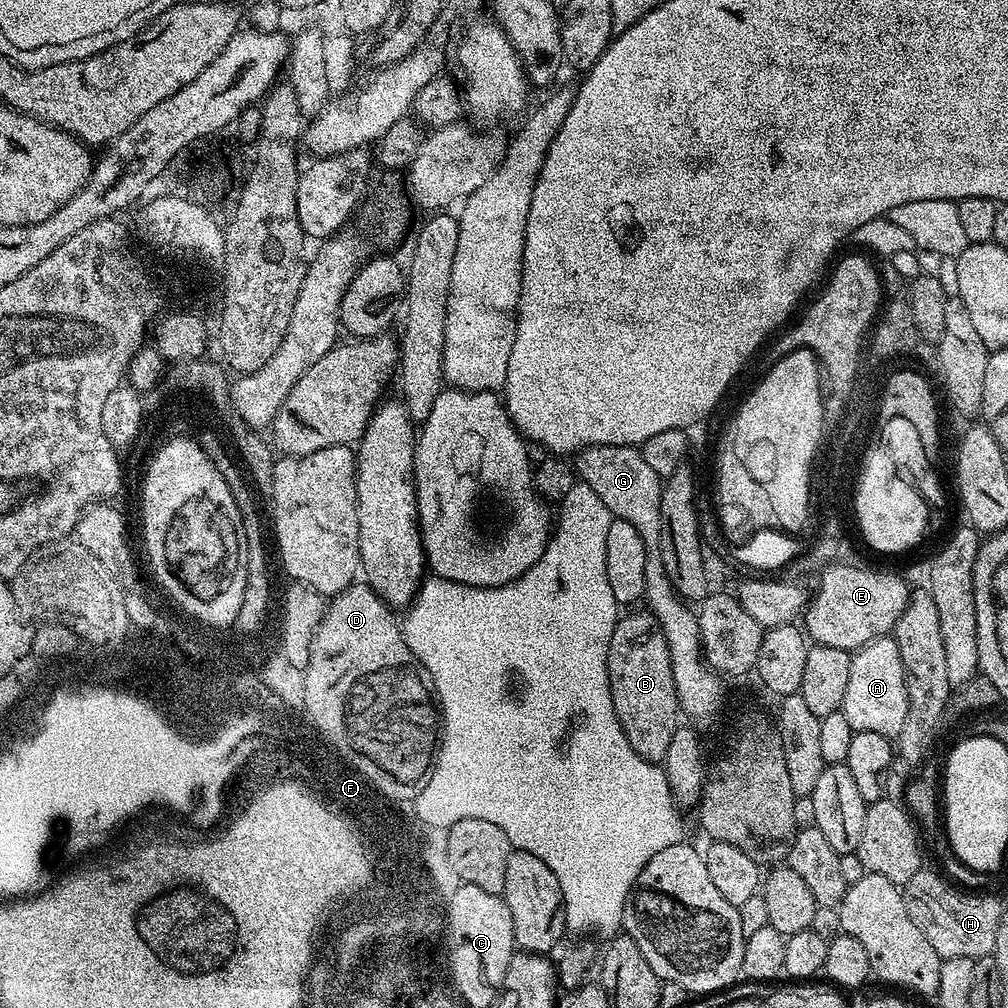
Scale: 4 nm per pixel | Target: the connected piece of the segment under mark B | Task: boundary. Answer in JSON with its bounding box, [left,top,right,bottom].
[608,610,681,762]

